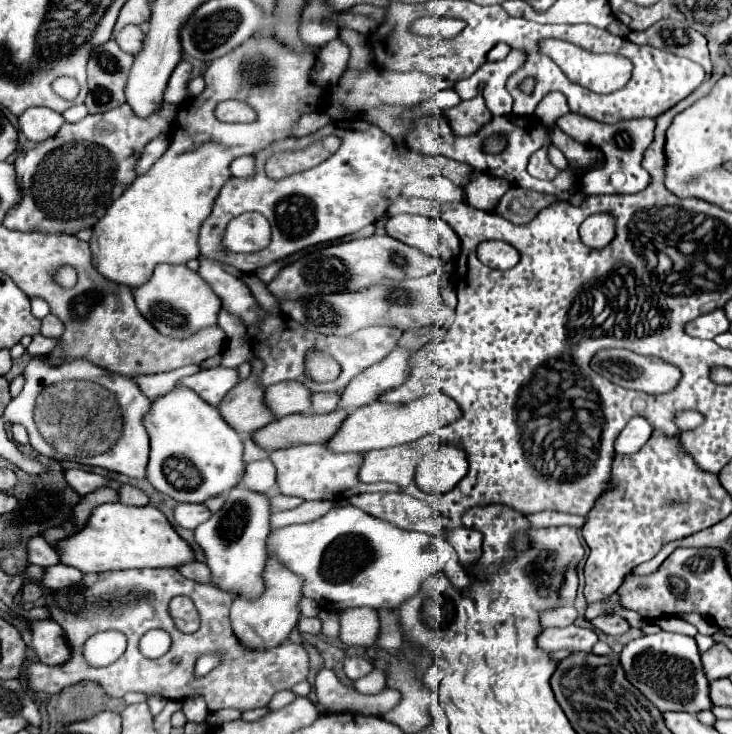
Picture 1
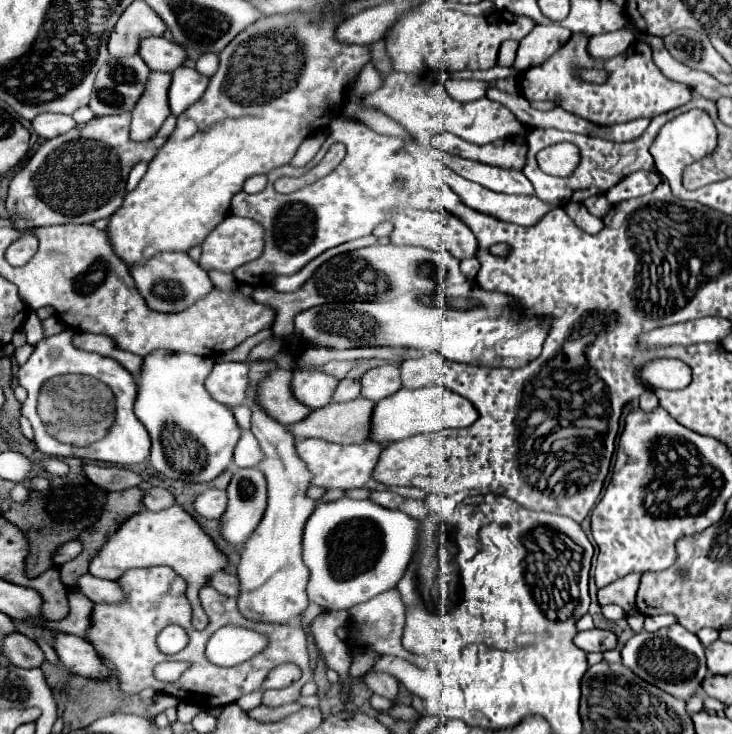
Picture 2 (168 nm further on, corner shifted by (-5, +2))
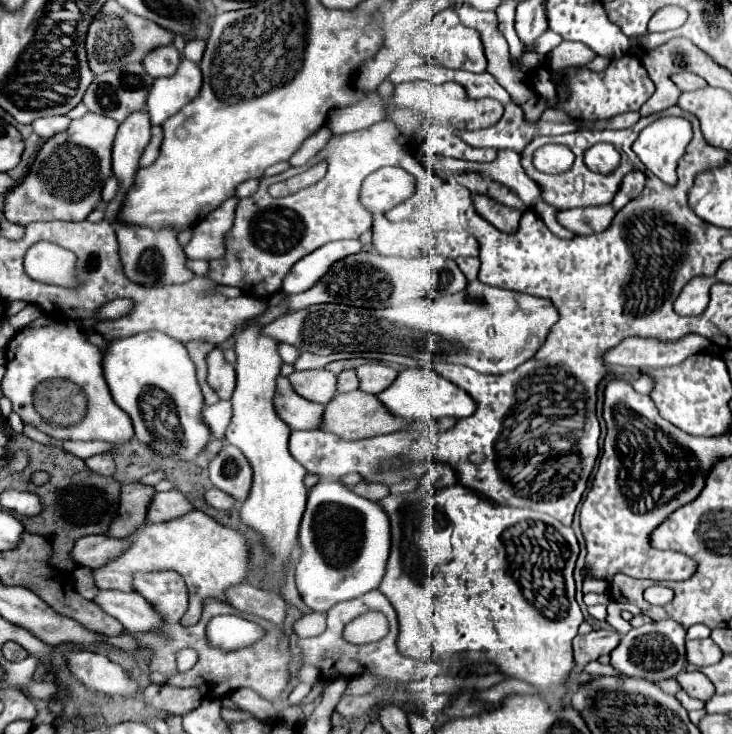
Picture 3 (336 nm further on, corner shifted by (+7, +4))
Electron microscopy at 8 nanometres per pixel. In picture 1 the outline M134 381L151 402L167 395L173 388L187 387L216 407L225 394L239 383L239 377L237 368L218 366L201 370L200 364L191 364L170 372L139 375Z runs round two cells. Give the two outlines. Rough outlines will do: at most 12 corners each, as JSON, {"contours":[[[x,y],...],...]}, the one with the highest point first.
{"contours":[[[191,364],[170,372],[139,375],[134,381],[153,402],[201,370]],[[218,366],[182,377],[216,407],[237,383],[237,368]]]}

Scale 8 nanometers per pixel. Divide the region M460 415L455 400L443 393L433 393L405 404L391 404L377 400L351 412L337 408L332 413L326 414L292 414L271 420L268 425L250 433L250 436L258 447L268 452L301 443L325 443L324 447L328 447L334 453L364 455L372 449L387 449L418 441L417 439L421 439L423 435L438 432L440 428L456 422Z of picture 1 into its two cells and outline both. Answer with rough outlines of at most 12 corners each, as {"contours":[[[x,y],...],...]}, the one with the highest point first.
{"contours":[[[433,393],[348,412],[334,453],[364,455],[418,441],[456,422],[455,400]],[[348,412],[292,414],[250,436],[268,452],[331,440]]]}

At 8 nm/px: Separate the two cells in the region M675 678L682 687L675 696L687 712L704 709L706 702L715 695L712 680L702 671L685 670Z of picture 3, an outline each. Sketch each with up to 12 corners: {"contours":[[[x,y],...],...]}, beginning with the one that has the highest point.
{"contours":[[[683,671],[675,677],[696,699],[709,701],[715,688],[702,671]],[[684,689],[675,696],[687,712],[701,710],[706,702],[690,697]]]}

